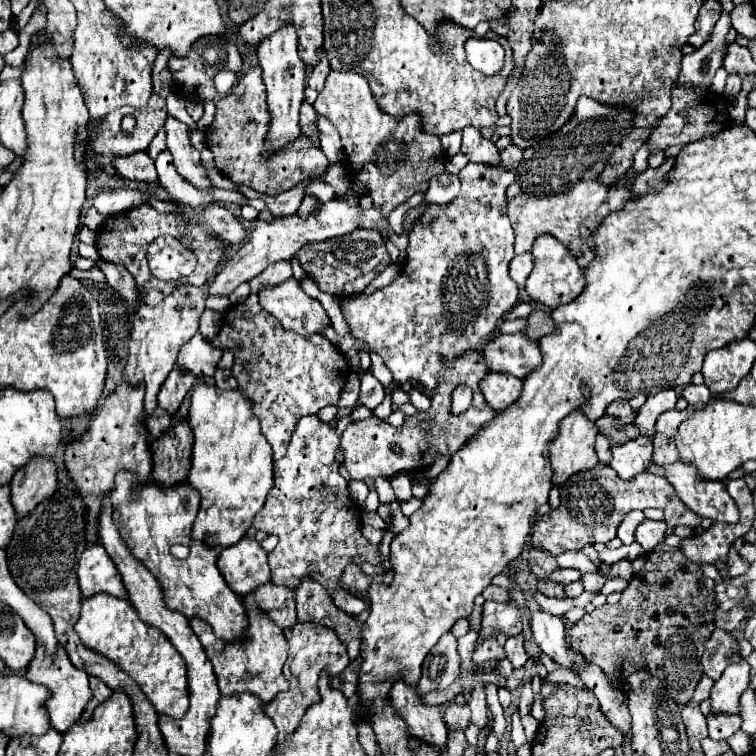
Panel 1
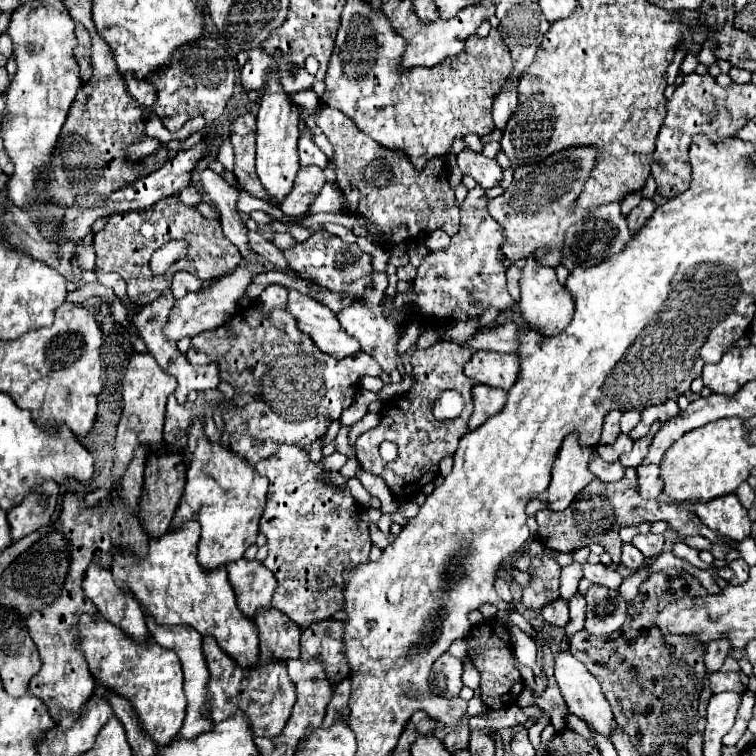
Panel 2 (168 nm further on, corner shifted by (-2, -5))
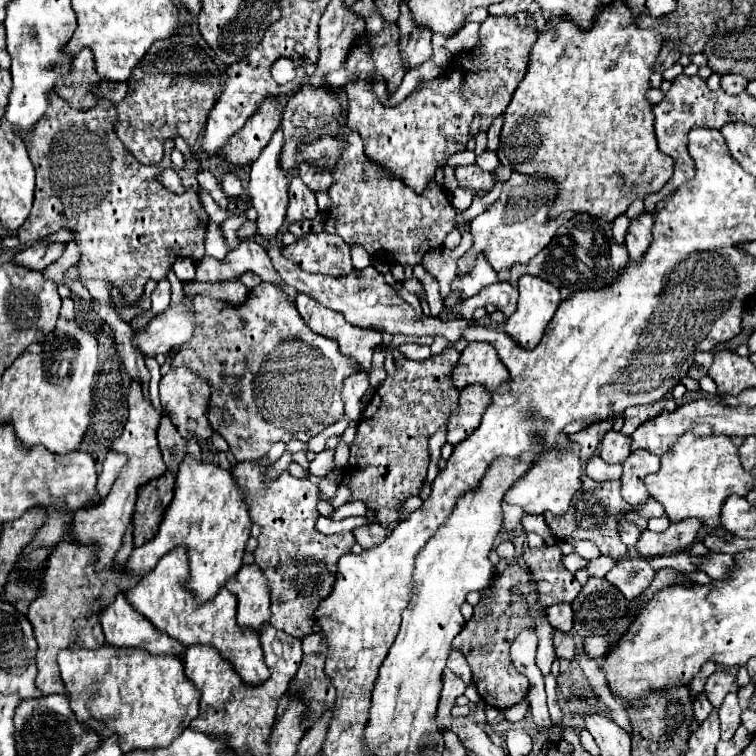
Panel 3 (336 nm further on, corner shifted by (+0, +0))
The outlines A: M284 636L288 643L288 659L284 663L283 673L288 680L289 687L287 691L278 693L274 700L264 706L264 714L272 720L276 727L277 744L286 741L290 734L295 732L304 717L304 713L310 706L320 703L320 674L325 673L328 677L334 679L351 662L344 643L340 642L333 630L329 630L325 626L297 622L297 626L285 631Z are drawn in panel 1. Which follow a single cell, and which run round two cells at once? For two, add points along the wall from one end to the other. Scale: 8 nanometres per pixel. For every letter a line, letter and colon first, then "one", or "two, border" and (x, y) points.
A: one

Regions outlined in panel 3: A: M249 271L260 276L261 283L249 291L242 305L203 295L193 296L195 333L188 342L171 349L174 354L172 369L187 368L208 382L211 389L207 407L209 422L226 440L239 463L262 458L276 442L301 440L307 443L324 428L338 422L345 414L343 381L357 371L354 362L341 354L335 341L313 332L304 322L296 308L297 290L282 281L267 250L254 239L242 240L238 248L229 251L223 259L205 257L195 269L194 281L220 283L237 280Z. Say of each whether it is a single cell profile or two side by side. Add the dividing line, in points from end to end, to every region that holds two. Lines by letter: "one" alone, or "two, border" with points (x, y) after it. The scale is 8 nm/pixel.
A: two, border (261, 281), (273, 283), (295, 305)

